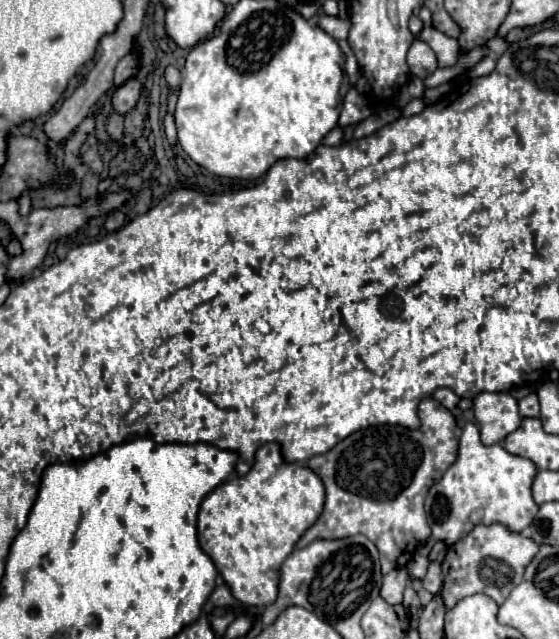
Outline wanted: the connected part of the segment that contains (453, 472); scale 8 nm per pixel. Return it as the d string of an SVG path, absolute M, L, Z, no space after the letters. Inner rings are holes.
M467 424L459 440L459 456L455 464L443 474L443 478L431 486L425 512L433 530L431 538L421 548L423 556L429 556L431 546L437 540L445 540L449 546L467 536L477 524L505 524L513 532L521 532L531 524L539 506L531 496L531 484L537 474L537 466L521 456L509 454L501 444L485 446L479 438L479 428Z

